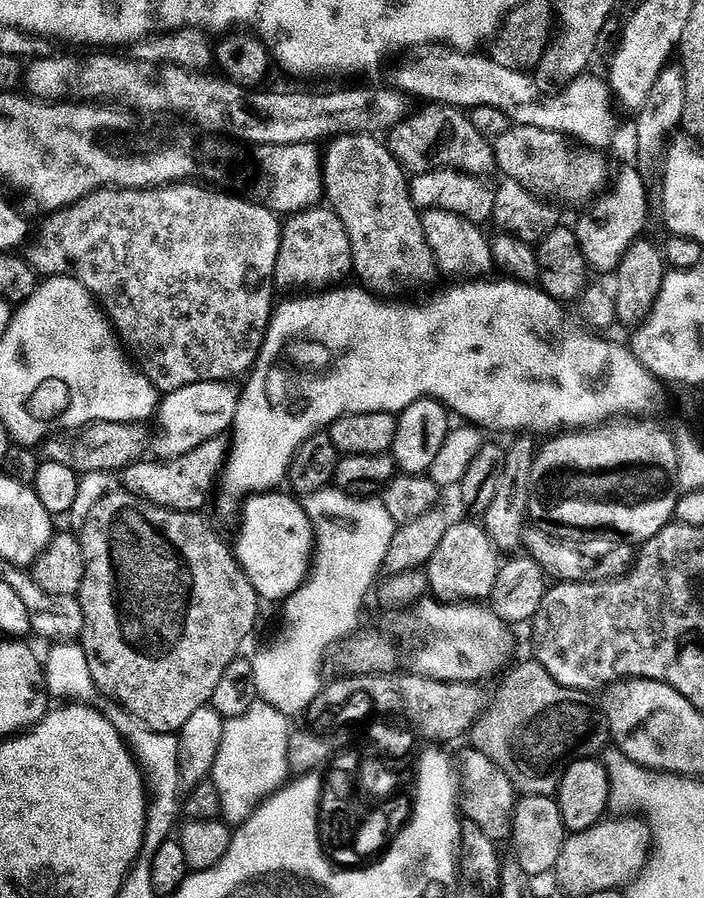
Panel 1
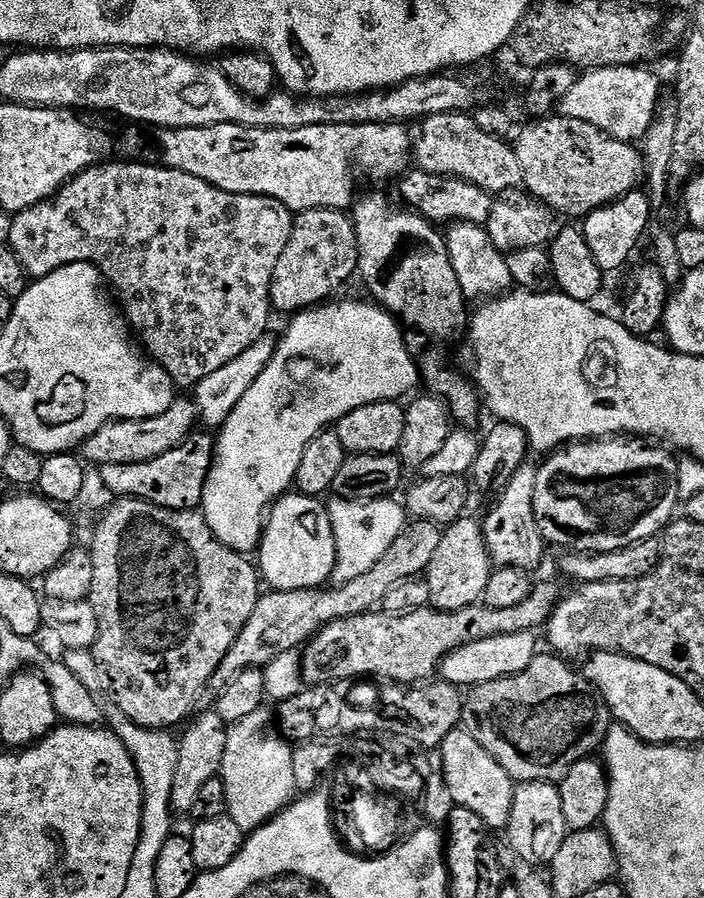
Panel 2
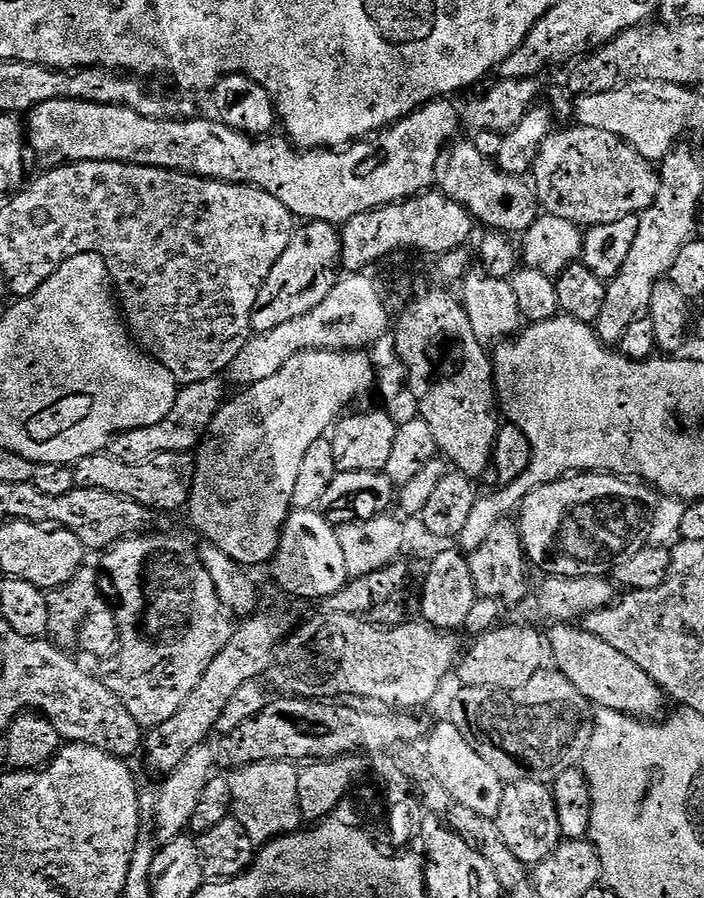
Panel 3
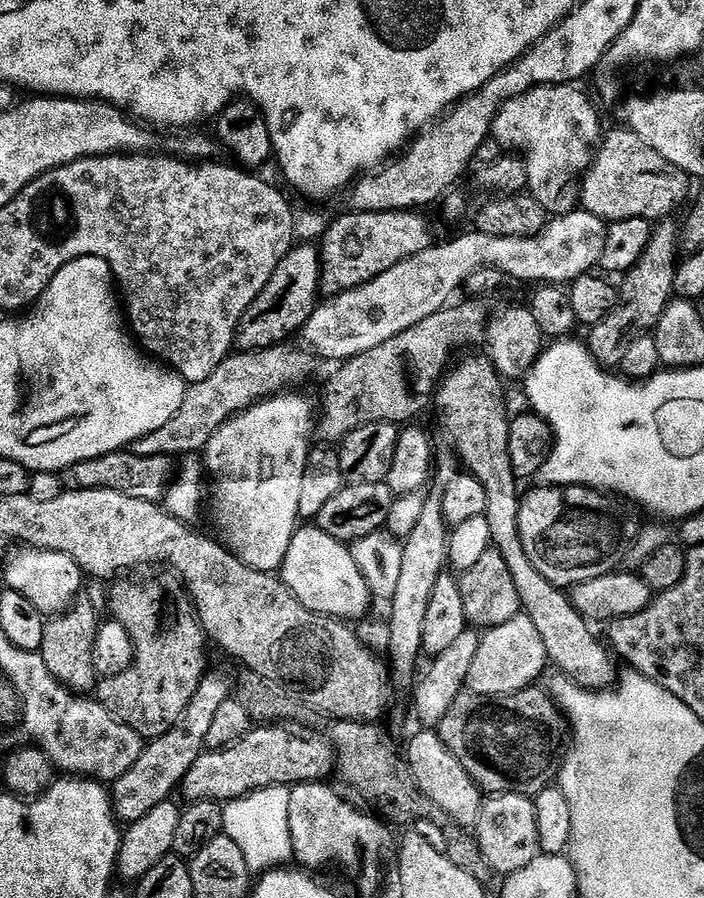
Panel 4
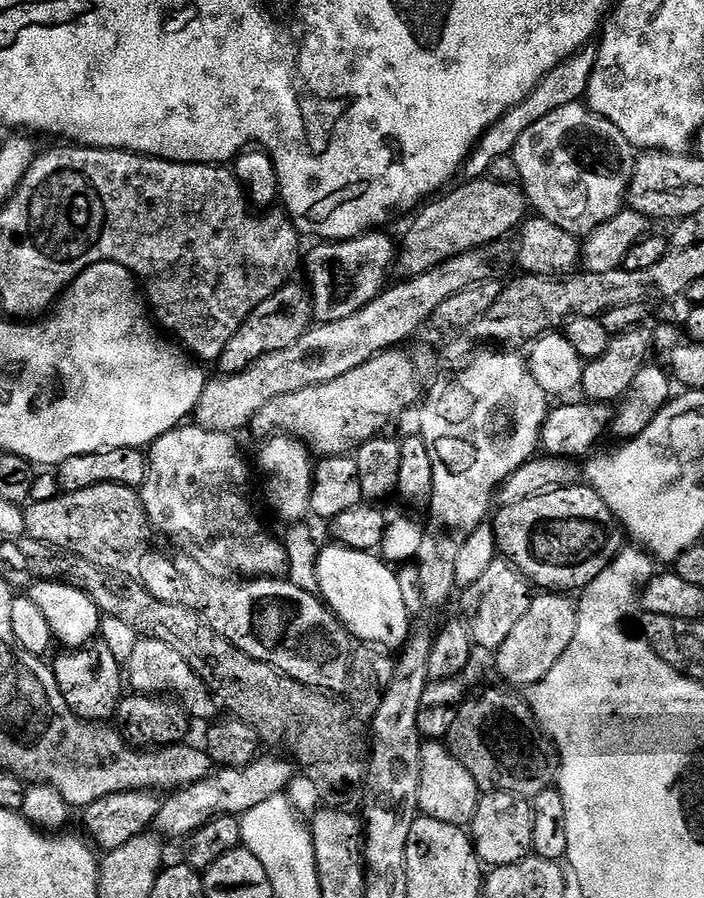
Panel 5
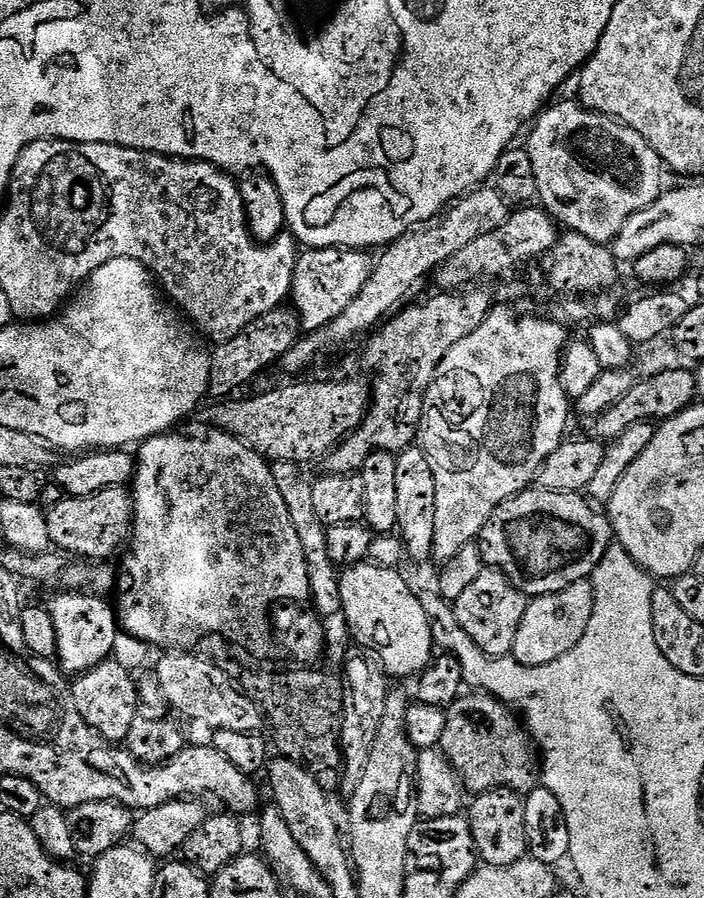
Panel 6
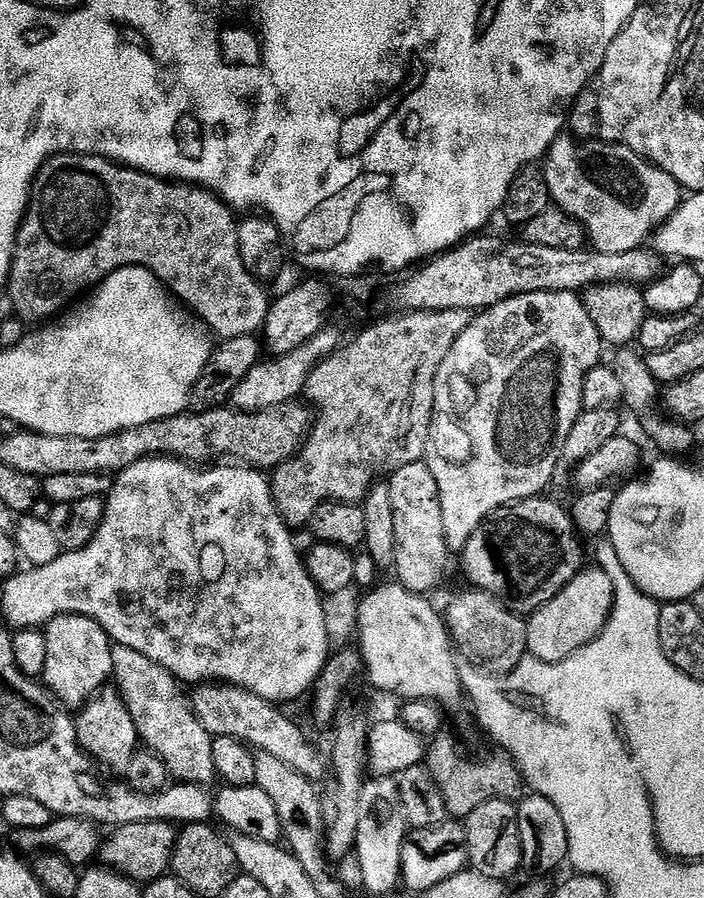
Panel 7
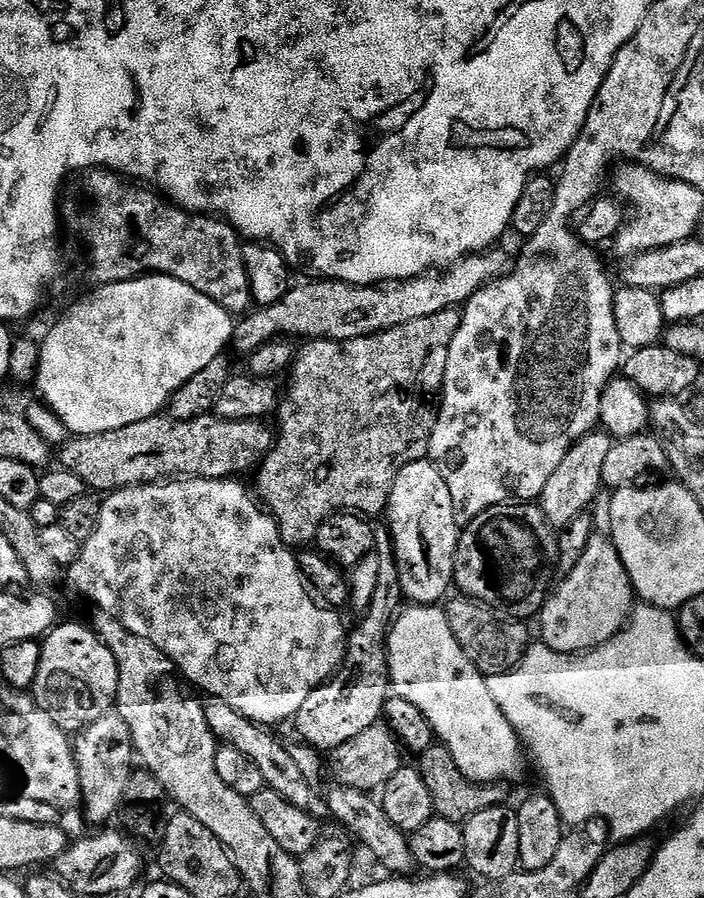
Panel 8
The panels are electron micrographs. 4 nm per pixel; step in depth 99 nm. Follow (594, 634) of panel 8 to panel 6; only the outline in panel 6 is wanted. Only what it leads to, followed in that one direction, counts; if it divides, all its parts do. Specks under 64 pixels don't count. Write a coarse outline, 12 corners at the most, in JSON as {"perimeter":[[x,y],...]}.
{"perimeter":[[592,585],[529,599],[511,657],[546,666],[578,646]]}

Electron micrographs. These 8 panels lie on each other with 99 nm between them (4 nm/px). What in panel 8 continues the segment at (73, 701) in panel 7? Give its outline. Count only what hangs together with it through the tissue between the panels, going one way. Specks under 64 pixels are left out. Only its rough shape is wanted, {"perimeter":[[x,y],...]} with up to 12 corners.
{"perimeter":[[89,625],[43,637],[30,695],[63,732],[113,711],[118,665]]}

